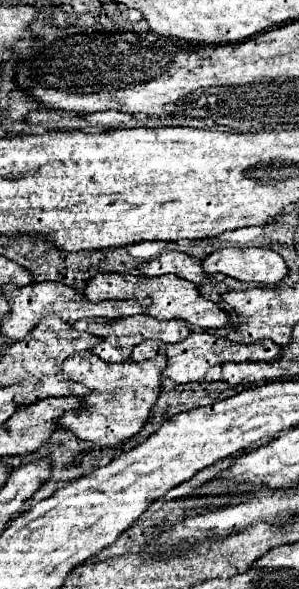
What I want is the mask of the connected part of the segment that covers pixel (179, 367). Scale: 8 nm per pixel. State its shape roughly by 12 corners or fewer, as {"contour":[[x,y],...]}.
{"contour":[[191,333],[175,345],[143,341],[131,361],[167,355],[163,375],[175,383],[205,377],[225,361],[273,361],[281,347]]}

